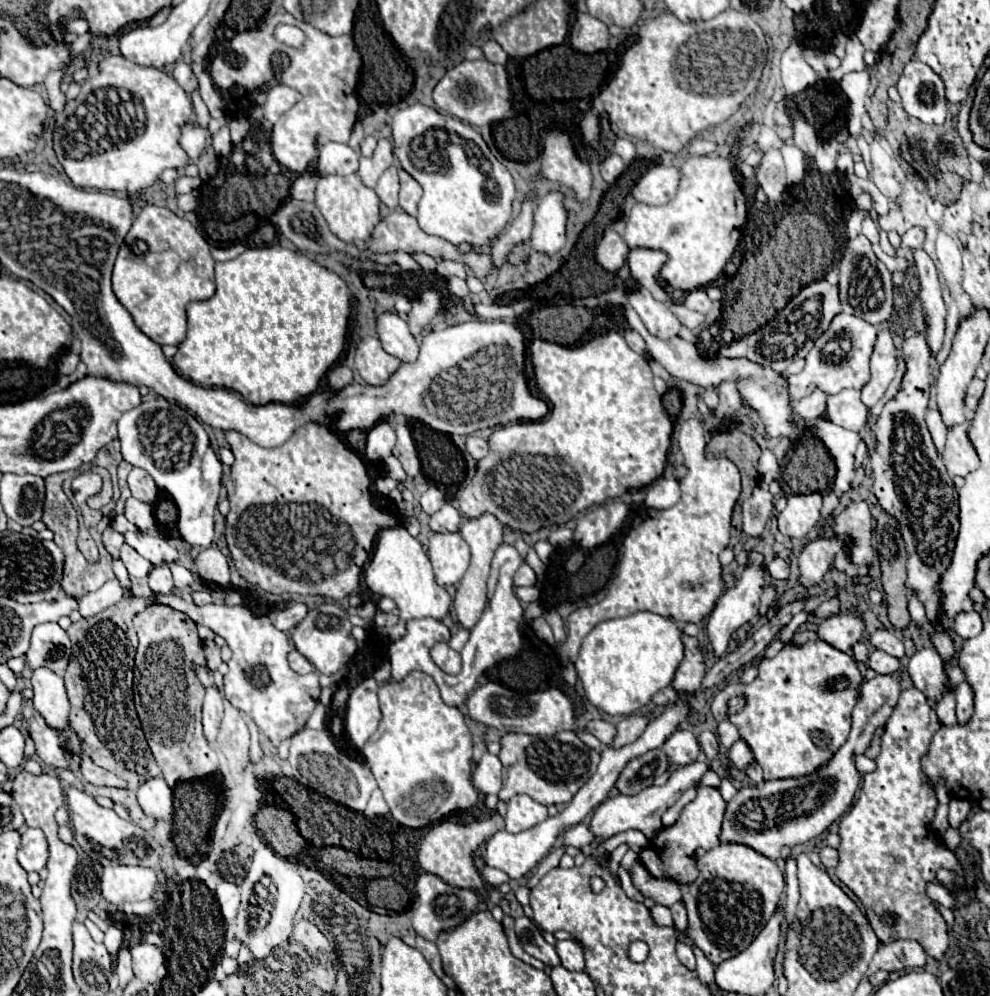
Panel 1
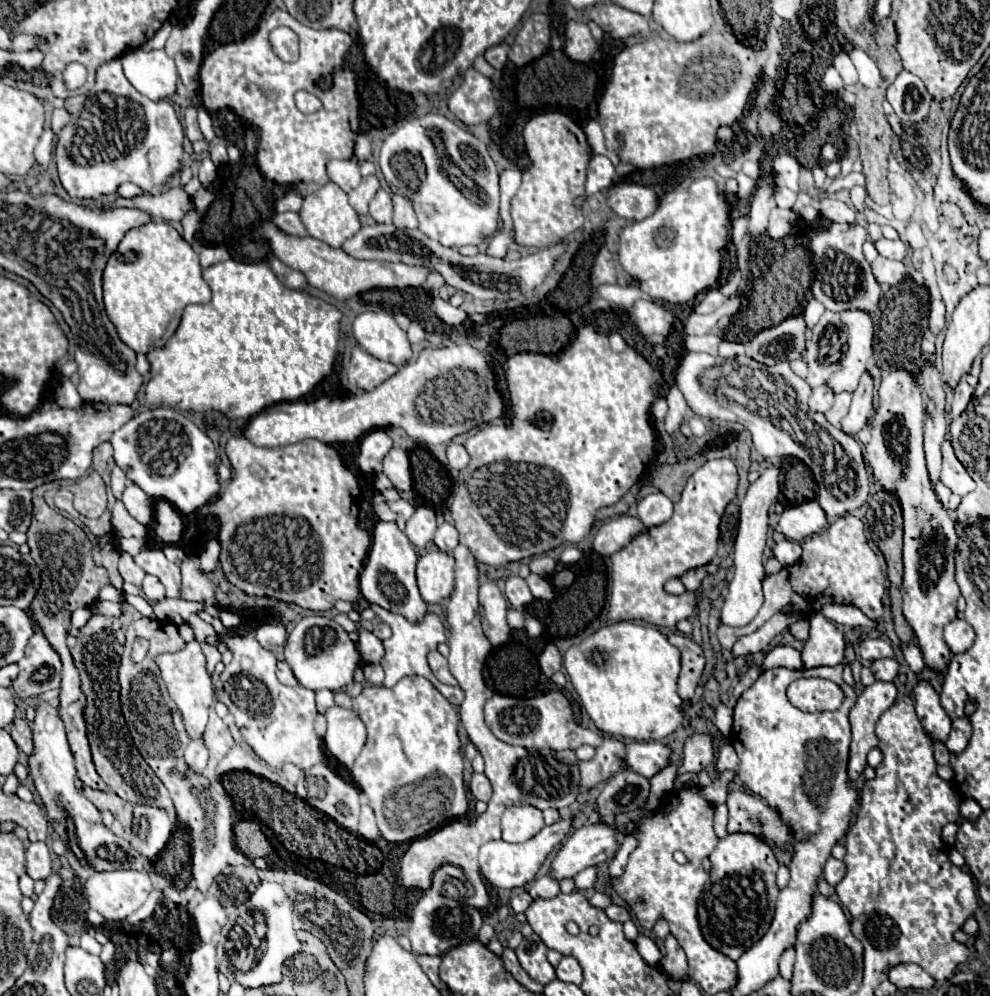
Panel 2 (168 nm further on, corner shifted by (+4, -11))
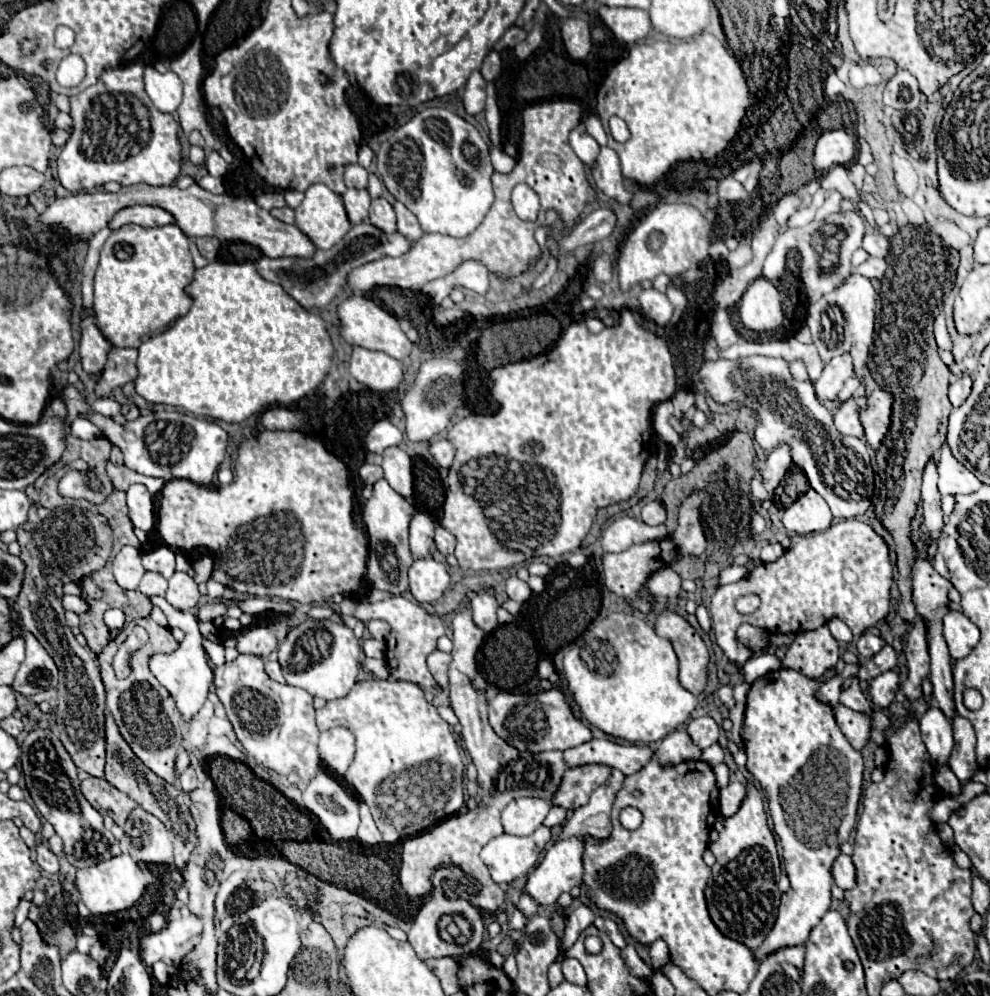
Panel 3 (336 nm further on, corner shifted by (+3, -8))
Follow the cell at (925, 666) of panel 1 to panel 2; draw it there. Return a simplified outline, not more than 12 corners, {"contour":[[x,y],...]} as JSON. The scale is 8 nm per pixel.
{"contour":[[927,681],[915,687],[915,711],[925,733],[945,743],[951,719]]}

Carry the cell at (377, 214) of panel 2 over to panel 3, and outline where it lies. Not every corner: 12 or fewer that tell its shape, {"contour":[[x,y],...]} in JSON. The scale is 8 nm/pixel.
{"contour":[[384,196],[372,200],[370,222],[396,232],[396,214]]}

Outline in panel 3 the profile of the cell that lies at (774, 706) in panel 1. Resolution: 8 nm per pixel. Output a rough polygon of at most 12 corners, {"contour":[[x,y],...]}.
{"contour":[[780,668],[746,698],[746,770],[768,800],[790,890],[756,960],[830,908],[856,826],[862,754]]}

